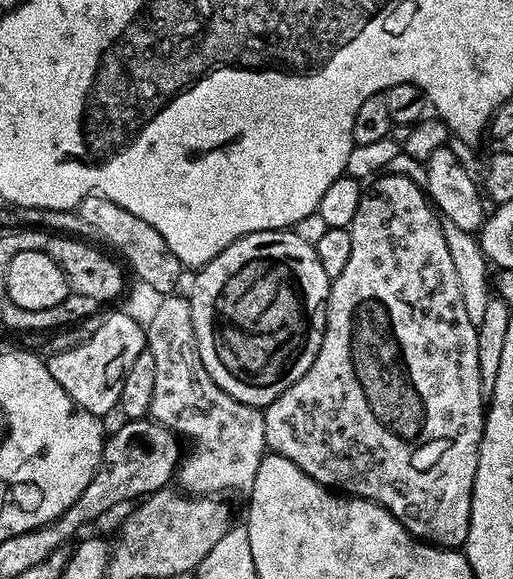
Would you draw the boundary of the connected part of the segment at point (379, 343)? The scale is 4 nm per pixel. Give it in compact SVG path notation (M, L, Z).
M380 175L371 184L373 185L367 186L364 189L362 199L358 203L358 211L354 214L352 224L347 228L350 235L350 259L346 263L346 268L342 271L342 275L333 277L330 281L330 288L328 290L328 322L324 328L322 347L318 351L314 363L310 363L310 371L306 371L306 375L302 375L302 379L298 379L286 391L282 391L282 395L278 395L278 399L271 401L263 410L264 426L266 427L264 443L271 452L290 459L290 463L294 463L302 471L306 471L306 475L310 475L310 479L314 479L318 484L335 487L344 495L364 497L368 501L378 503L386 511L390 511L390 515L394 515L394 519L402 522L413 537L426 541L430 545L438 545L442 549L460 549L464 542L467 541L468 532L470 531L470 507L472 506L472 492L474 491L474 475L478 471L480 440L484 434L484 419L486 416L486 395L482 391L482 383L478 375L478 335L476 334L476 326L470 323L469 316L466 315L462 290L458 283L458 271L454 271L454 259L450 259L450 247L446 247L446 235L440 226L441 218L438 216L432 202L429 201L427 192L425 192L421 185L414 183L410 178L399 175Z

